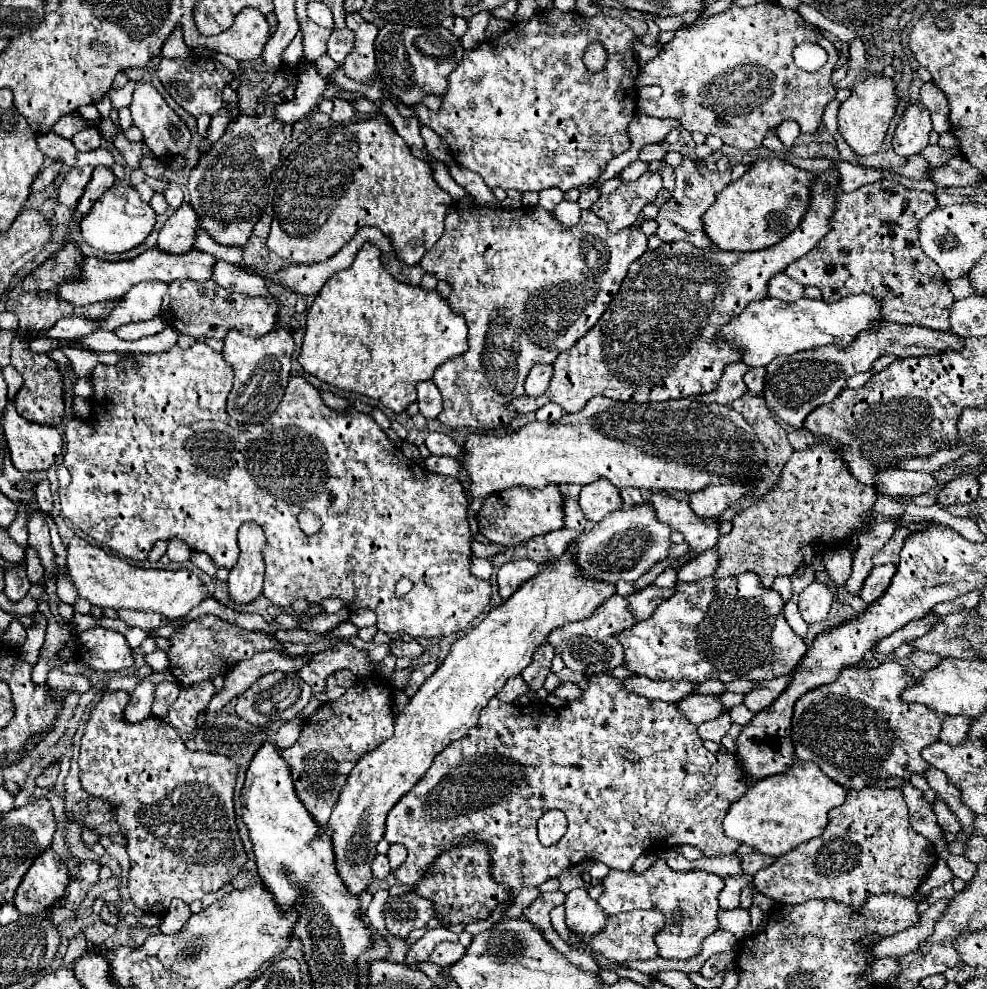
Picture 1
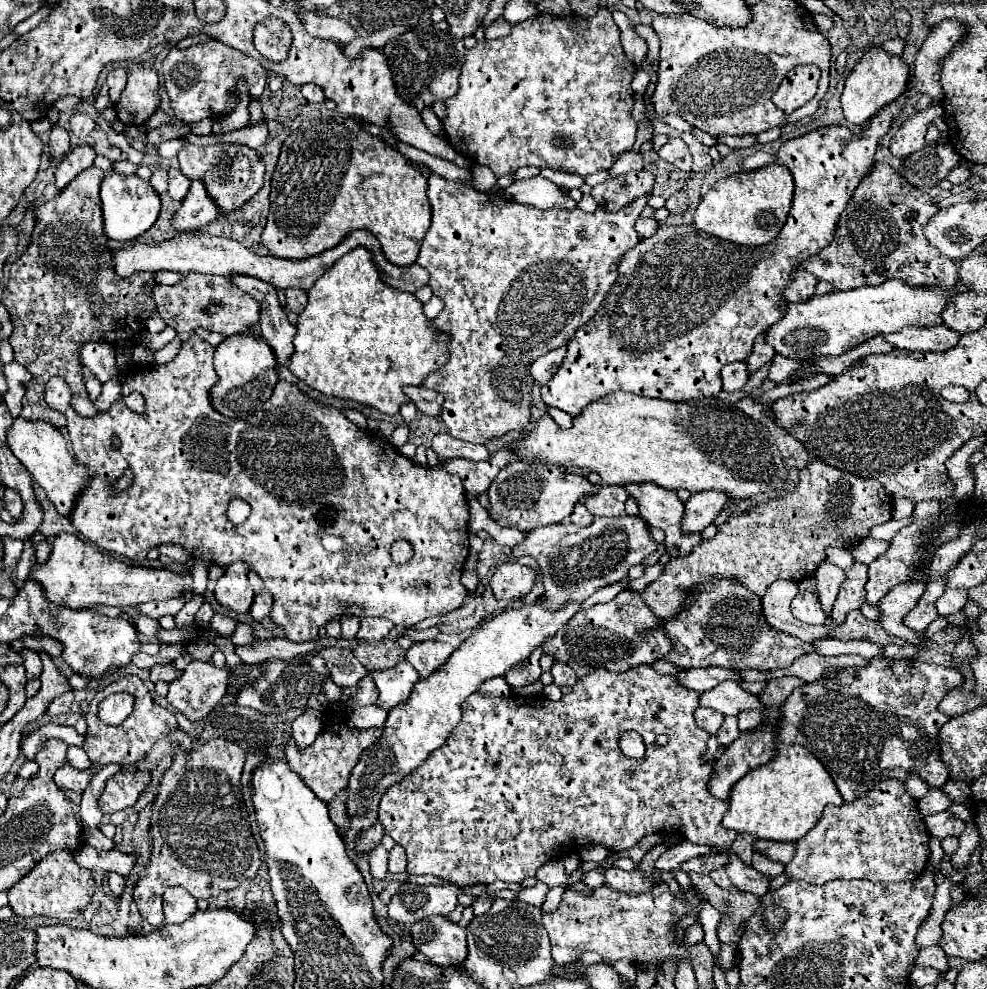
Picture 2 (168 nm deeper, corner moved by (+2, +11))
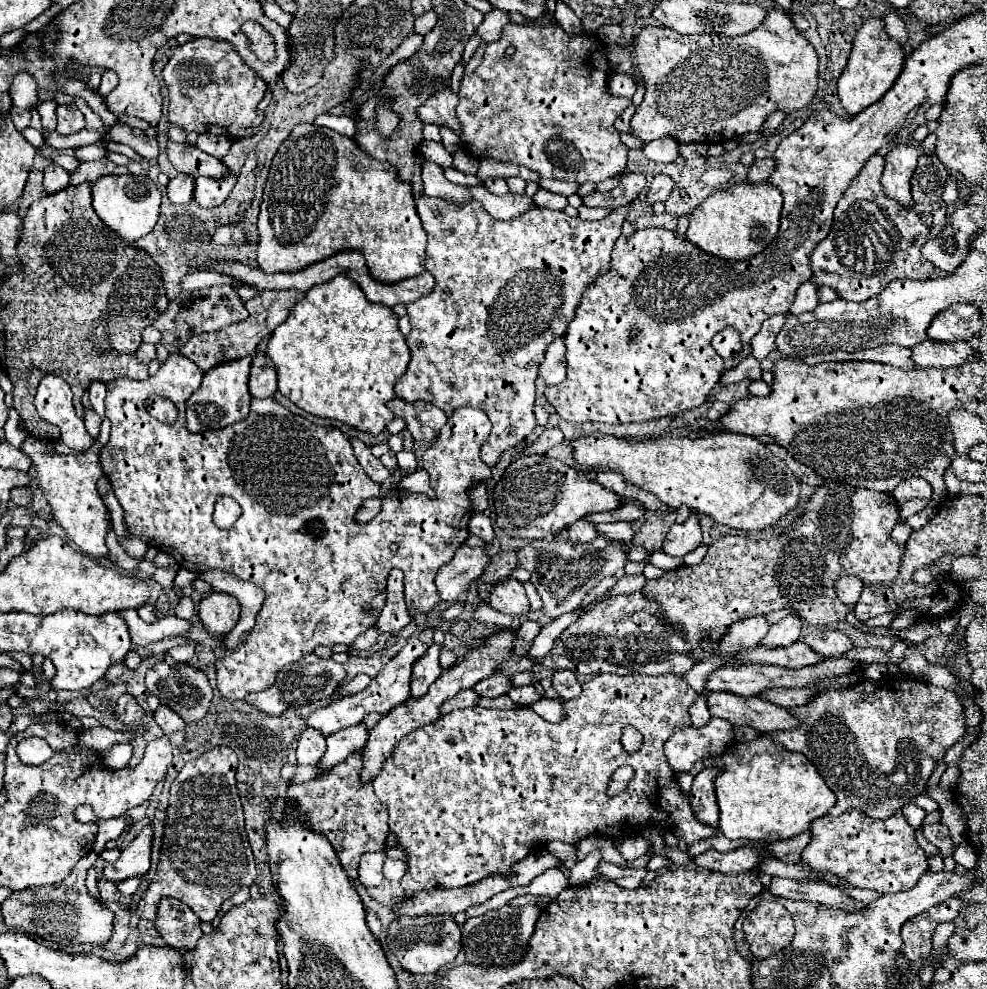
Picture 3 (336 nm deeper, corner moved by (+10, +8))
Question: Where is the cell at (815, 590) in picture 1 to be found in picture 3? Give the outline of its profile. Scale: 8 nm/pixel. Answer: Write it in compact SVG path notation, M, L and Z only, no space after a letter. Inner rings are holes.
M787 615L783 621L775 623L769 629L769 633L761 641L761 645L767 645L767 647L785 647L785 645L791 645L791 643L795 643L799 639L801 629L803 629L801 617L799 615Z

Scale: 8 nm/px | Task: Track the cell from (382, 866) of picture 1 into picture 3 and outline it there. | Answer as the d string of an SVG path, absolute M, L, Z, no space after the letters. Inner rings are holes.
M365 853L359 863L359 881L363 887L377 887L383 883L385 853Z

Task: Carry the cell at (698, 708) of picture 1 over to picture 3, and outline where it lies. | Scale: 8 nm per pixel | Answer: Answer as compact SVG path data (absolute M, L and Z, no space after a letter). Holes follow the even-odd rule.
M715 691L715 693L707 693L705 701L707 701L707 707L713 717L721 717L721 719L729 721L731 725L749 725L761 733L797 727L797 719L793 719L793 715L789 715L789 709L777 707L777 705L773 705L765 699L759 699L759 697L741 697L741 695L729 693L729 691Z

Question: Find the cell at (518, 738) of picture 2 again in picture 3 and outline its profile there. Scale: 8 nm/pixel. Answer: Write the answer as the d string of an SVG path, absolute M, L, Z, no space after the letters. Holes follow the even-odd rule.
M631 673L631 675L597 675L591 681L583 683L583 691L577 699L571 701L563 701L563 713L565 719L561 723L549 723L543 717L539 717L531 707L517 707L517 709L485 709L485 707L469 707L469 709L459 709L459 711L451 711L445 713L437 719L437 723L431 723L429 727L421 727L421 731L413 731L413 735L407 735L405 739L401 739L401 743L397 745L397 751L393 751L393 757L387 759L385 769L381 771L381 775L377 775L377 779L373 781L373 789L377 799L387 807L389 813L389 829L391 833L397 837L397 847L405 851L407 859L407 869L409 875L417 881L417 883L431 883L437 887L465 887L471 883L477 883L489 875L505 875L511 877L513 875L513 865L519 863L521 859L525 859L531 851L529 847L535 845L547 845L549 841L563 841L563 843L577 843L589 835L605 835L611 839L621 839L621 837L635 837L641 829L645 827L667 827L677 839L683 839L687 845L693 845L697 841L715 837L719 831L713 825L701 823L695 813L693 807L689 803L689 795L681 789L681 785L677 783L677 773L669 767L669 761L665 759L663 753L663 745L669 739L669 735L675 733L675 729L685 729L691 725L691 717L689 717L689 707L693 705L693 699L697 699L697 691L691 689L685 679L681 675L675 673L665 673L665 675L643 675L643 673ZM625 727L635 727L641 735L643 735L643 745L639 751L635 753L627 753L621 745L621 735ZM621 765L631 765L635 769L635 777L629 783L629 787L619 793L617 797L607 797L607 783L611 773L621 767Z

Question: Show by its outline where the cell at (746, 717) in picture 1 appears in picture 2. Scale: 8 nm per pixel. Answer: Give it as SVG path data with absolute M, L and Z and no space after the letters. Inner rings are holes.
M745 710L745 712L741 712L737 718L739 718L739 728L741 728L741 732L751 732L751 730L755 730L755 728L759 728L759 726L765 726L763 714L757 712L757 710Z

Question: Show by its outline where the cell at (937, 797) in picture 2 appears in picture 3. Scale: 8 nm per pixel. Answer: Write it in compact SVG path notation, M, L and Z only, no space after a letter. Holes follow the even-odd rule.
M909 803L909 805L905 805L903 809L903 815L905 815L905 819L915 827L915 829L919 829L921 827L921 823L923 823L923 819L925 819L925 809L921 809L921 807L917 807L915 803Z

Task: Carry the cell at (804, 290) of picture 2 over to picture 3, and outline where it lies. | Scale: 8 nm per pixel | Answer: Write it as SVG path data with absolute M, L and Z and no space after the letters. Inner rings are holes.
M807 281L807 283L801 283L801 285L799 285L799 289L797 289L797 293L795 293L795 301L793 301L789 313L801 315L801 313L813 311L817 305L819 305L817 287L815 287L815 283Z

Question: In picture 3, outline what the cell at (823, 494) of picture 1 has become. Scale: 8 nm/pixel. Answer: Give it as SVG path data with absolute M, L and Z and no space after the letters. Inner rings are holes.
M825 481L807 499L803 515L797 517L779 537L769 541L751 541L741 535L725 535L709 545L709 551L699 565L681 565L665 571L663 577L649 579L641 593L645 599L661 605L667 623L675 631L681 631L691 647L697 647L699 639L705 635L719 641L727 627L741 617L763 615L781 607L793 607L797 613L845 613L847 605L841 603L833 589L835 579L857 575L863 583L881 585L891 583L897 577L903 545L895 545L889 537L897 519L897 503L891 495Z

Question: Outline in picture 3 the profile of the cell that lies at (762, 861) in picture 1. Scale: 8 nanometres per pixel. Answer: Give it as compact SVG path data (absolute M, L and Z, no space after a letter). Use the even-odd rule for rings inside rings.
M805 831L793 839L785 839L785 841L777 841L777 843L769 843L767 851L771 857L783 861L783 863L799 863L801 859L801 851L805 849L805 845L809 843L811 833Z

